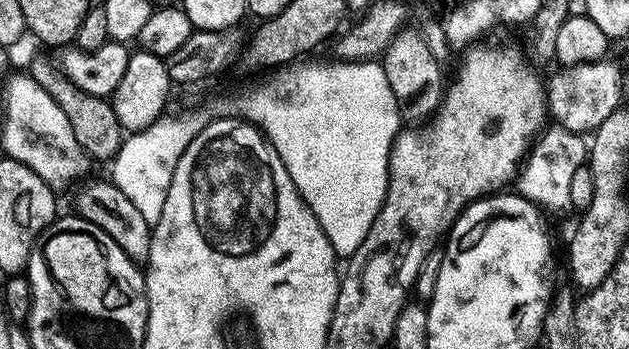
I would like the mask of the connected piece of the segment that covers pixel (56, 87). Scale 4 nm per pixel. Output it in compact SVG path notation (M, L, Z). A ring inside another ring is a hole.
M45 56L35 57L30 62L27 72L35 82L39 82L39 86L43 86L43 90L47 90L47 94L51 94L51 98L55 98L59 110L67 114L71 130L75 134L75 142L79 142L82 150L89 155L90 161L112 161L121 149L123 139L123 129L112 103L104 96L88 96L83 90L79 90L79 86L71 83L61 72L60 67L54 61L52 64Z

